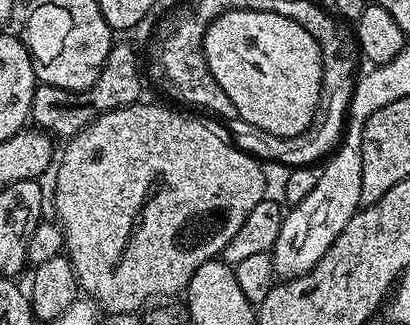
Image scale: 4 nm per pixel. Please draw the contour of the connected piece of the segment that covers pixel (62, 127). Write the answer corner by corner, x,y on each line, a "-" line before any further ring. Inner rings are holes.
114,42
105,63
101,66
98,79
85,91
80,93
62,91
55,85
45,83
37,86
29,110
32,126
53,137
58,137
57,135
72,137
79,134
97,116
120,107
129,107
142,98
141,75
143,79
143,71
141,67
140,69
137,68
136,53
125,43

